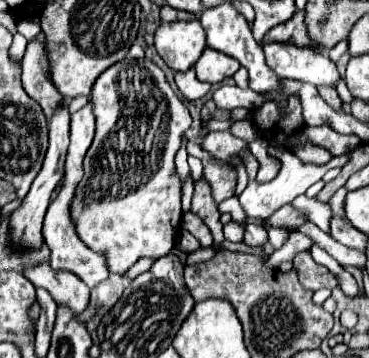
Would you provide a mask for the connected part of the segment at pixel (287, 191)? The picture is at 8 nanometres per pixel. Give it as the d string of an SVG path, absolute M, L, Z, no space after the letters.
M248 147L245 149L242 158L249 180L247 189L239 195L239 201L241 201L241 207L245 209L245 213L247 213L249 219L259 219L259 221L263 221L263 219L271 217L279 207L291 203L297 195L305 193L313 183L317 183L317 181L325 175L325 171L329 171L331 167L343 167L349 160L349 154L344 154L341 155L341 157L333 157L333 161L329 161L329 163L323 165L323 167L319 167L319 165L307 165L307 163L301 163L293 153L285 151L283 147L269 147L269 155L281 159L281 163L283 163L279 175L277 175L273 181L269 181L269 183L257 183L257 181L255 181L253 155Z

